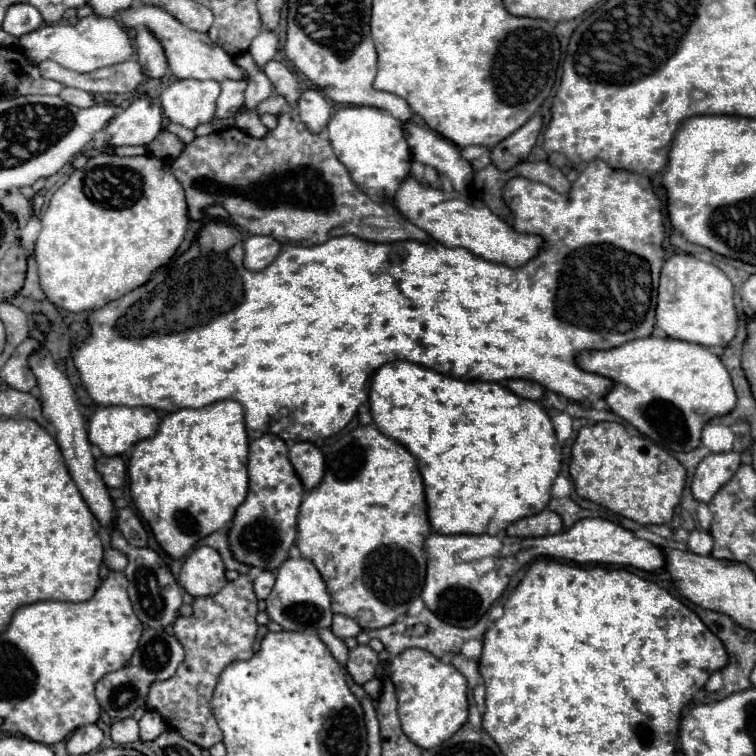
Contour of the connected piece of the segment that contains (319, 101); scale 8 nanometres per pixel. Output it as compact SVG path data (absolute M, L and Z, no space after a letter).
M318 90L302 92L298 100L298 114L312 134L320 134L322 128L326 128L330 122L330 106Z

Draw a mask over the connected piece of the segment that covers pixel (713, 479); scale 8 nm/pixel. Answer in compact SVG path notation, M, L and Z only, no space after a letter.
M738 452L708 454L696 468L692 480L692 494L698 502L710 502L712 496L736 474L740 466Z

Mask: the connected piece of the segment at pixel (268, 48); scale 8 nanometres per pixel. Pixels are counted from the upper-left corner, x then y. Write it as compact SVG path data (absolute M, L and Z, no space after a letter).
M262 28L262 32L252 40L252 46L250 46L250 54L252 54L256 66L260 70L264 70L264 66L274 58L276 52L278 52L276 32L272 32L268 28Z

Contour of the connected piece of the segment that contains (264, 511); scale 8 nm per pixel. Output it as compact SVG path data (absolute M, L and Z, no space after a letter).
M264 434L262 438L250 442L248 476L248 498L236 510L232 528L228 532L230 550L234 558L244 564L278 570L280 564L288 558L288 550L296 540L296 516L302 504L304 486L292 470L286 444L272 434Z

